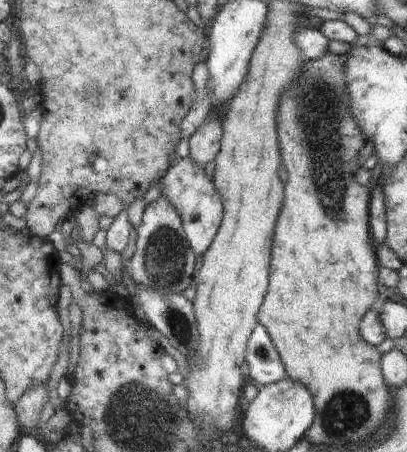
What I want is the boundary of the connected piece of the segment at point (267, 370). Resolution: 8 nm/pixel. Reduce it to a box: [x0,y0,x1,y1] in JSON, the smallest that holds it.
[245,323,288,386]

